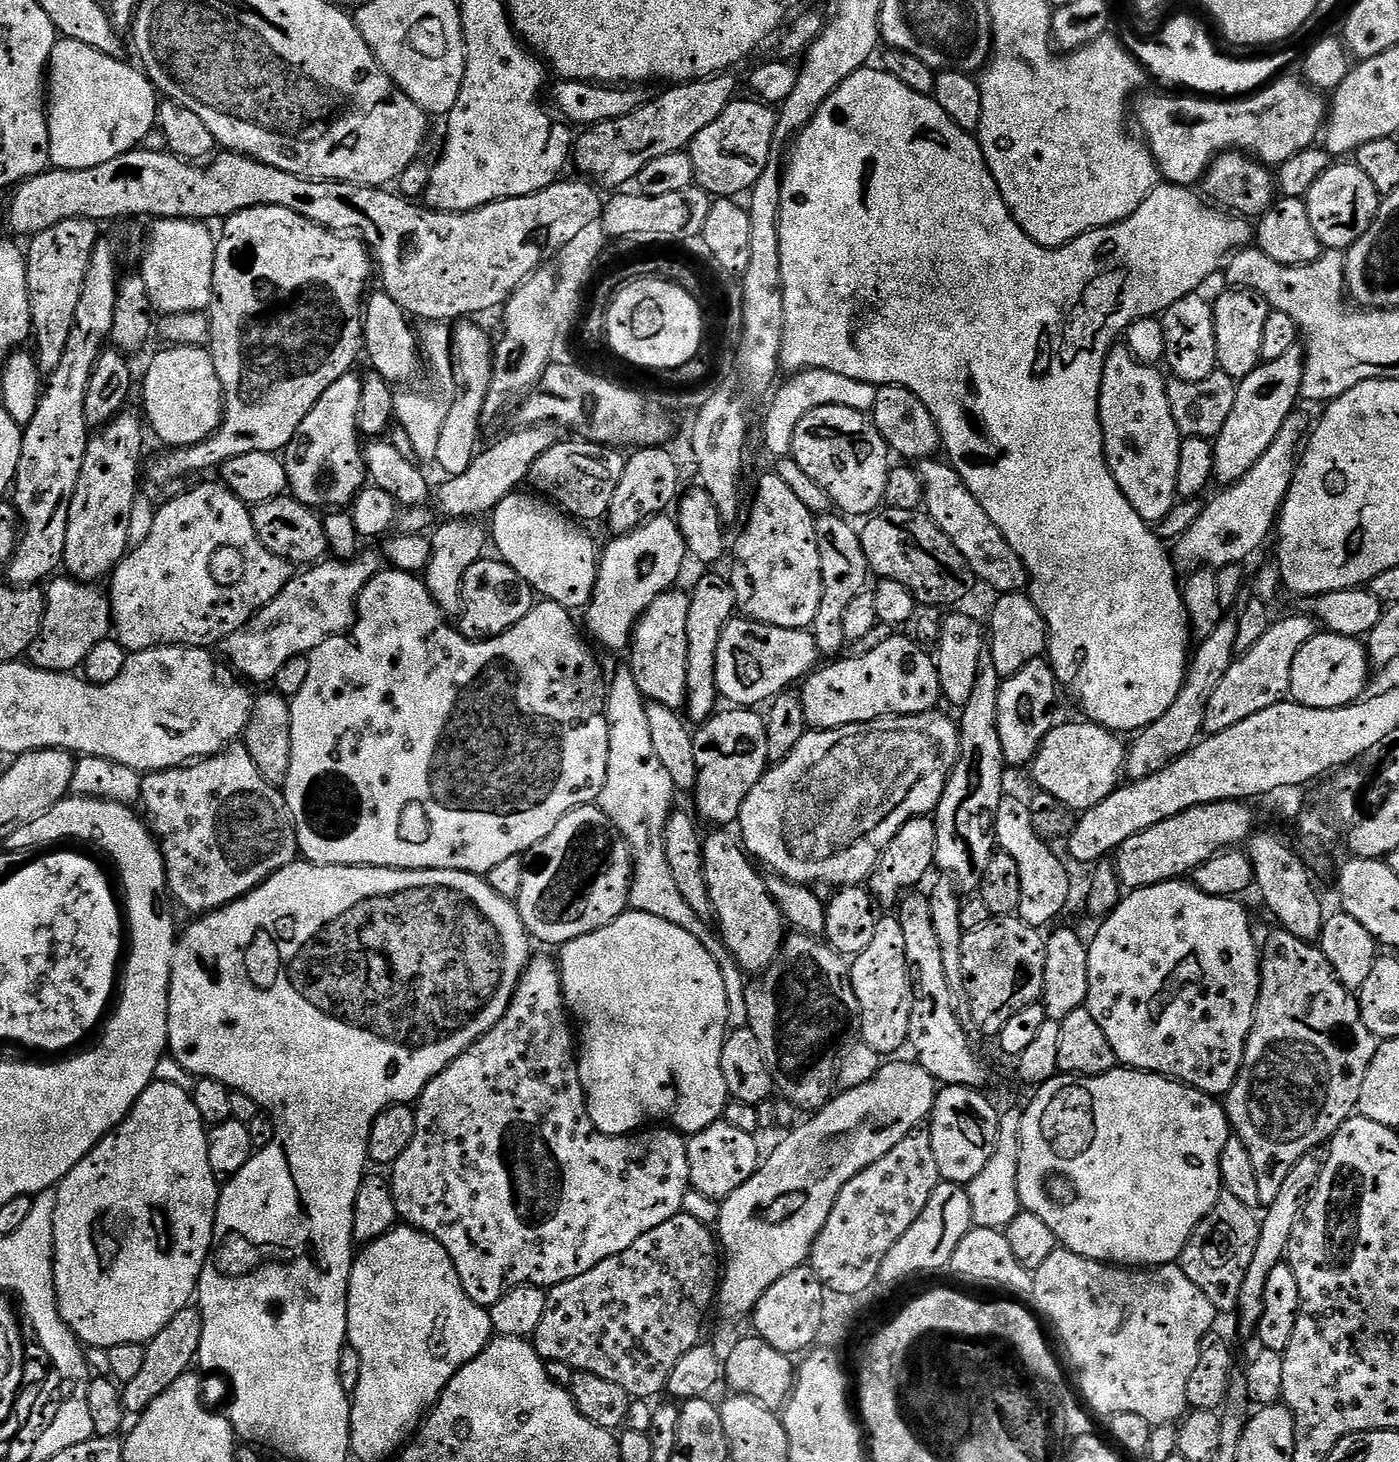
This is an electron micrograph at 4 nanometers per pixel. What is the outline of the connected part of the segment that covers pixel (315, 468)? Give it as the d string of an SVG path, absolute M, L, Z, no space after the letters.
M355 371L347 372L302 418L302 426L294 434L294 438L288 443L288 447L282 453L286 478L291 495L296 497L307 508L313 510L344 510L353 503L368 480L368 468L364 464L362 451L362 437L358 426L358 402L362 402L362 379Z

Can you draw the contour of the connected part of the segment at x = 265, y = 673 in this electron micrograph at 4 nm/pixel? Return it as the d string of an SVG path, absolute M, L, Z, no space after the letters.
M364 550L352 560L328 558L297 571L267 606L252 615L247 624L234 630L234 634L220 641L219 655L224 655L229 660L227 663L253 685L275 681L278 670L282 670L290 658L308 656L322 646L322 642L351 629L356 601L381 570L381 553L379 556L376 552Z

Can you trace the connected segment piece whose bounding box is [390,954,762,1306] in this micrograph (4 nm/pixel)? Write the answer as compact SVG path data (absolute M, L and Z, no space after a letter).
M540 954L533 955L529 960L504 1017L486 1035L471 1044L461 1056L454 1058L454 1062L450 1062L450 1066L446 1066L442 1074L435 1076L424 1087L414 1107L416 1110L414 1138L390 1168L390 1183L397 1217L405 1225L426 1233L444 1247L446 1254L450 1254L450 1262L454 1262L454 1270L458 1270L458 1278L466 1294L475 1304L485 1306L498 1302L498 1298L502 1298L519 1284L541 1286L561 1284L570 1278L578 1278L578 1274L586 1274L586 1270L594 1270L598 1262L622 1253L642 1234L649 1233L655 1226L660 1226L662 1222L681 1213L684 1196L688 1191L686 1182L689 1170L692 1171L691 1187L695 1191L701 1192L706 1198L722 1202L730 1194L734 1194L738 1186L748 1181L762 1163L762 1151L760 1152L760 1144L756 1141L757 1137L746 1130L737 1130L736 1127L727 1124L723 1118L717 1120L715 1124L706 1126L706 1130L691 1133L689 1140L692 1141L688 1144L688 1150L684 1142L685 1137L672 1128L661 1128L662 1130L648 1128L631 1136L608 1136L597 1130L588 1113L588 1101L580 1081L578 1044L574 1039L573 1025L566 1015L564 991L560 985L560 966L553 957L551 960L550 957Z

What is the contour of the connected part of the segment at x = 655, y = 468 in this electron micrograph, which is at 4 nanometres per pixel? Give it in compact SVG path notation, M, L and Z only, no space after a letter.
M664 446L638 448L625 459L622 478L618 482L618 490L614 490L614 498L610 498L606 517L606 525L608 524L612 534L627 536L635 528L641 528L652 517L665 515L677 503L682 492L680 468L668 450Z

